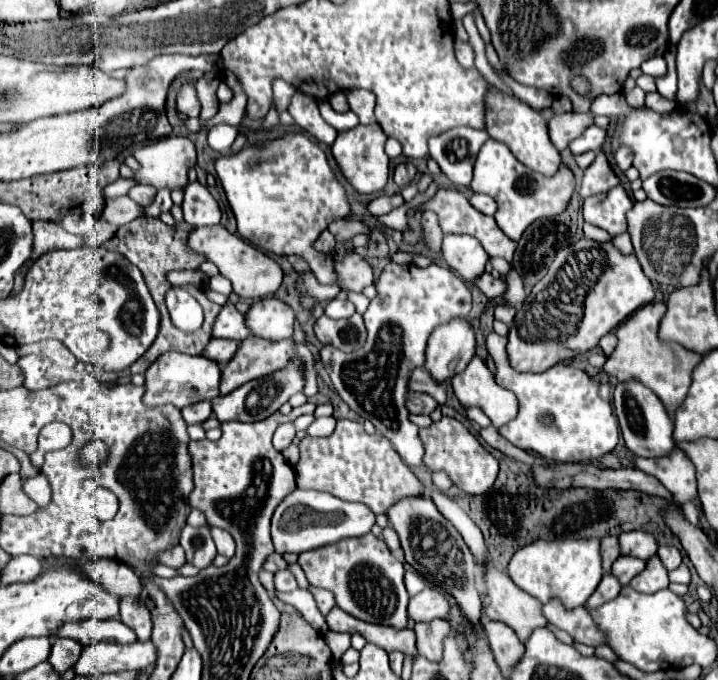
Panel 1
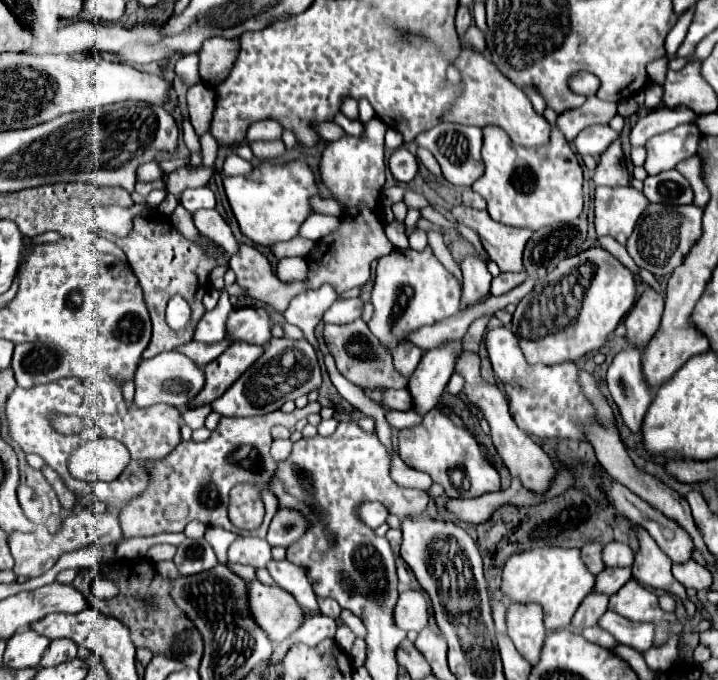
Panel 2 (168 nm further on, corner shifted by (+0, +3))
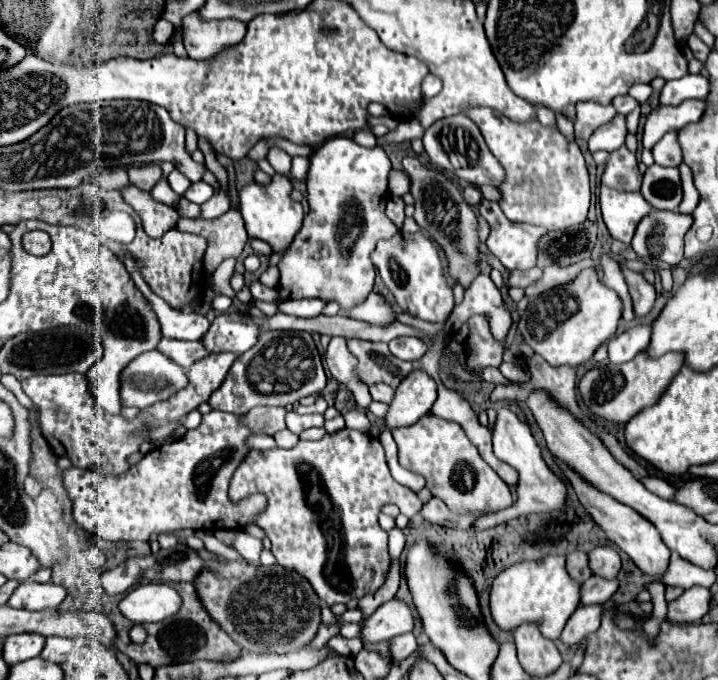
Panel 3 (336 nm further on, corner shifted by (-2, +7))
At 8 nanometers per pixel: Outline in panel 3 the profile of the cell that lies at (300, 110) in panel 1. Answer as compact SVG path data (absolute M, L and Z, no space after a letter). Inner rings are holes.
M369 128L355 132L353 140L355 140L357 144L361 144L361 146L377 146L377 138L373 136L373 132L371 132Z

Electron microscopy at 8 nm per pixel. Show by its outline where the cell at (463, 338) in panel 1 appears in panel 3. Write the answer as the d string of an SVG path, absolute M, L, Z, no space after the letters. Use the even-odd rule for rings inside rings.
M421 370L411 372L395 388L395 400L391 400L383 422L389 430L411 426L419 418L429 414L435 400L437 400L435 380Z

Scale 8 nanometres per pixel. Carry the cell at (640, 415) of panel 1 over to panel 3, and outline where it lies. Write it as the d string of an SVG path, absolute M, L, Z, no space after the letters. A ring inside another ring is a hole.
M636 326L609 340L609 360L613 364L631 360L637 352L645 349L651 337L651 326Z

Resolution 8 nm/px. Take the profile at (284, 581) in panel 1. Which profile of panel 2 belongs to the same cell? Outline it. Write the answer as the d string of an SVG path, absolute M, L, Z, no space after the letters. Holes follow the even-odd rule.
M273 560L271 566L267 566L269 574L273 576L273 580L277 582L277 586L281 586L283 590L291 592L295 596L295 600L299 602L299 606L307 608L311 614L317 614L317 600L315 600L315 592L305 576L305 568L301 566L293 566L289 560Z

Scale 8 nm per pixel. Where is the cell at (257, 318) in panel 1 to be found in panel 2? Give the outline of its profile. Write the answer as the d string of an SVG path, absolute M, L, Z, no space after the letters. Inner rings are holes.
M247 306L247 308L237 308L229 314L227 320L227 328L229 328L229 336L227 340L245 340L251 344L259 344L265 346L269 344L271 336L271 316L267 314L265 308L259 306Z

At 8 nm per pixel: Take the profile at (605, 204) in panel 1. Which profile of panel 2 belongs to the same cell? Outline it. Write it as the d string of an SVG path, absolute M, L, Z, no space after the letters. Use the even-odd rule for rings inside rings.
M633 186L623 188L595 188L595 232L599 236L613 236L625 244L631 236L637 218L649 204L647 198Z

